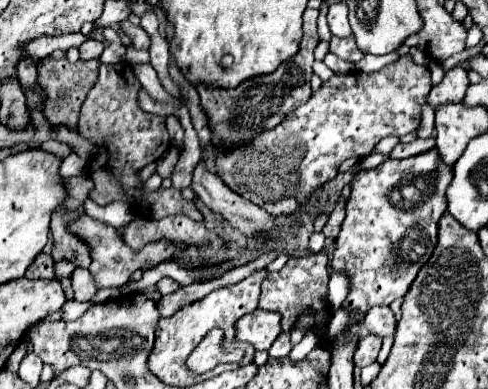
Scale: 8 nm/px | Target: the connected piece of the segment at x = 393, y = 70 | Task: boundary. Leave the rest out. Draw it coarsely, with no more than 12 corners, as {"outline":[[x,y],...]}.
{"outline":[[411,55],[325,81],[217,173],[293,213],[345,159],[417,129]]}

